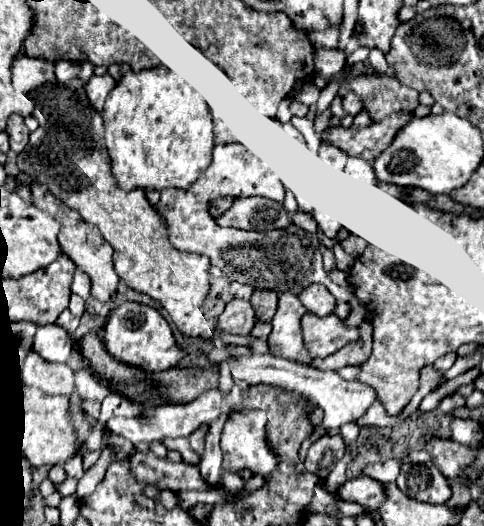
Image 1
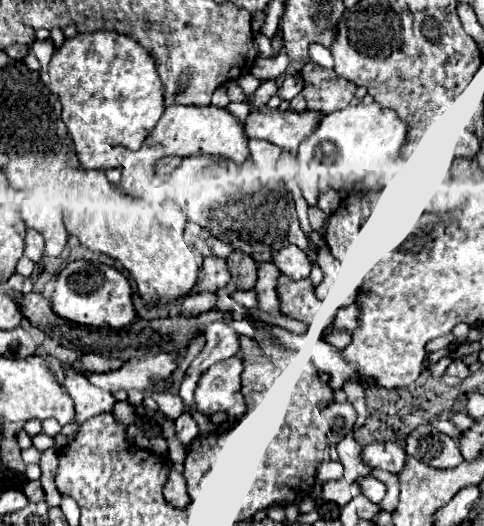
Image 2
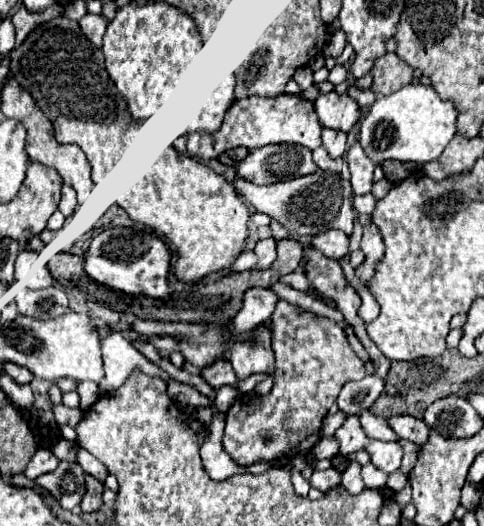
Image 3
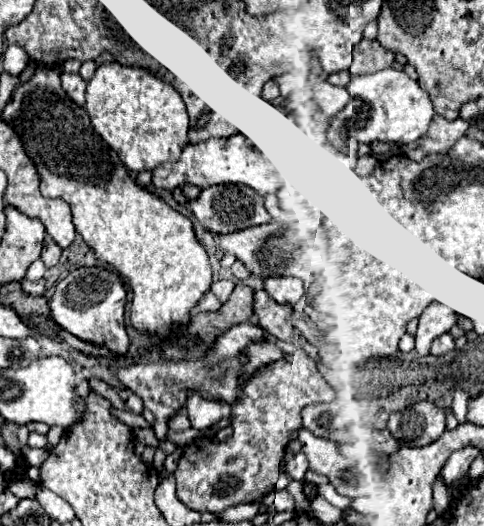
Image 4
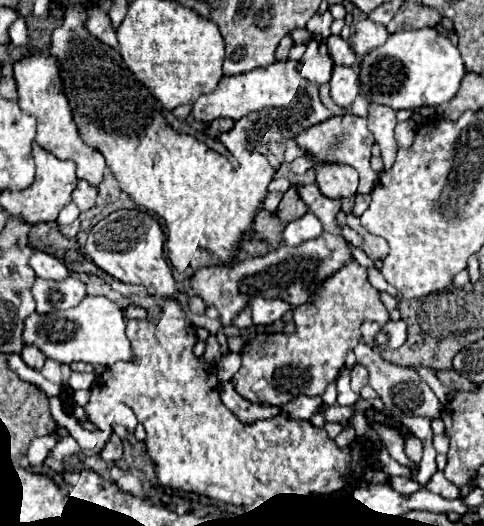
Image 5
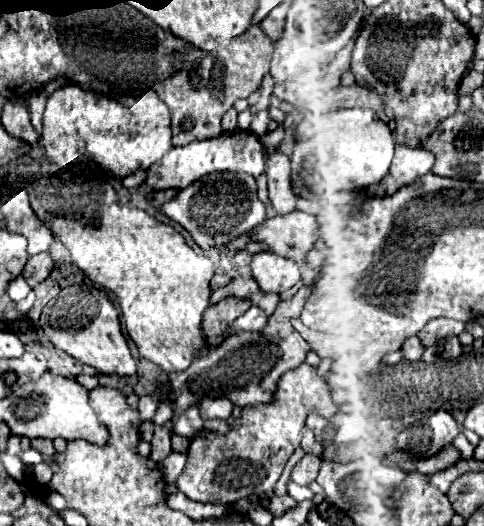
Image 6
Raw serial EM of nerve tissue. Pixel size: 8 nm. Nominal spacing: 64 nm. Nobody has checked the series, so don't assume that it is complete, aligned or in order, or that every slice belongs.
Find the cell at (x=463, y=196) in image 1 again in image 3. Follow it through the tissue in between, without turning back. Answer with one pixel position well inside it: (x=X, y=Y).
(x=460, y=156)

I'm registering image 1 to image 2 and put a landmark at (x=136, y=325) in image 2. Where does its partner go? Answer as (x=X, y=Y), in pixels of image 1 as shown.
(x=169, y=372)

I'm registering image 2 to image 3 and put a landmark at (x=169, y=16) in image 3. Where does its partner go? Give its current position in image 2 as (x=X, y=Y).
(x=121, y=49)

